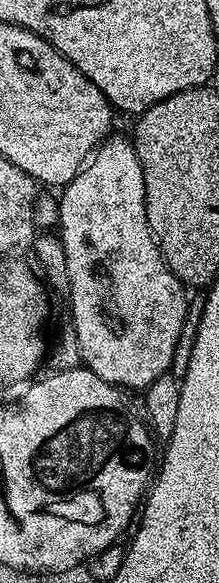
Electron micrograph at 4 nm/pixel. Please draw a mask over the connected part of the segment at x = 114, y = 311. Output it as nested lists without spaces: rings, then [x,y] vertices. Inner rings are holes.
[[[109,136],[108,140],[92,154],[80,174],[71,183],[63,186],[58,197],[60,203],[58,234],[62,241],[62,247],[65,248],[66,271],[70,275],[70,287],[72,288],[70,294],[72,321],[70,321],[70,325],[78,335],[78,347],[83,368],[94,371],[94,375],[98,375],[98,379],[106,379],[106,383],[111,385],[123,387],[125,390],[128,388],[143,391],[148,388],[150,383],[154,383],[154,379],[158,379],[163,373],[171,370],[174,347],[178,347],[178,335],[182,335],[184,320],[188,314],[188,293],[186,286],[173,275],[172,268],[164,262],[160,247],[157,245],[155,237],[152,236],[152,228],[146,215],[146,187],[142,175],[142,163],[138,163],[136,146],[129,138],[127,141],[124,137],[116,136]]]

